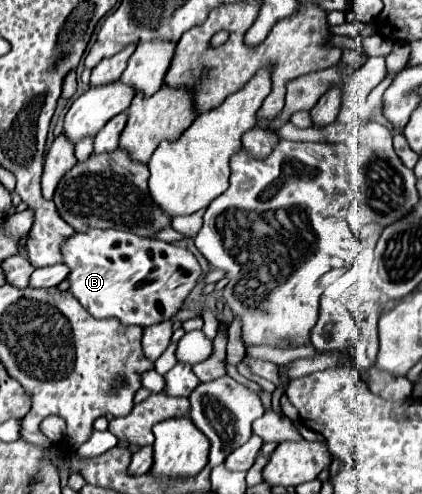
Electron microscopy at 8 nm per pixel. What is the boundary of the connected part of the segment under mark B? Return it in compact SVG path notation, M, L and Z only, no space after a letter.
M115 229L75 233L63 243L63 259L71 269L71 293L95 319L115 317L121 325L137 325L143 329L175 317L203 273L187 249Z

